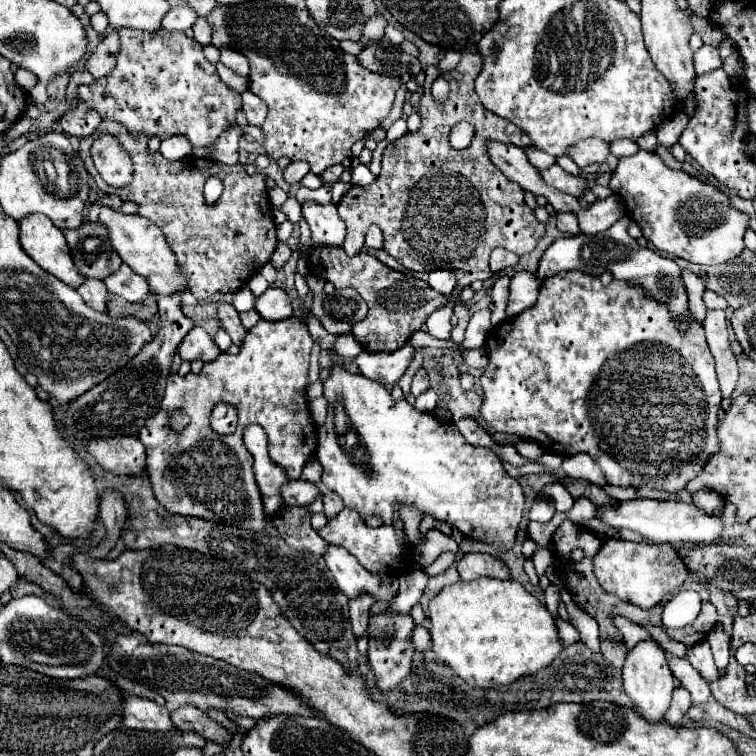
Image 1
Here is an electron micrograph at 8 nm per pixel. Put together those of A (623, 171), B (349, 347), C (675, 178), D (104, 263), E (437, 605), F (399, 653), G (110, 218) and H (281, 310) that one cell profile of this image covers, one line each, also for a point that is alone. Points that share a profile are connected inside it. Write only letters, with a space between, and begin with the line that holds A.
A C
B
D
E
F
G
H

